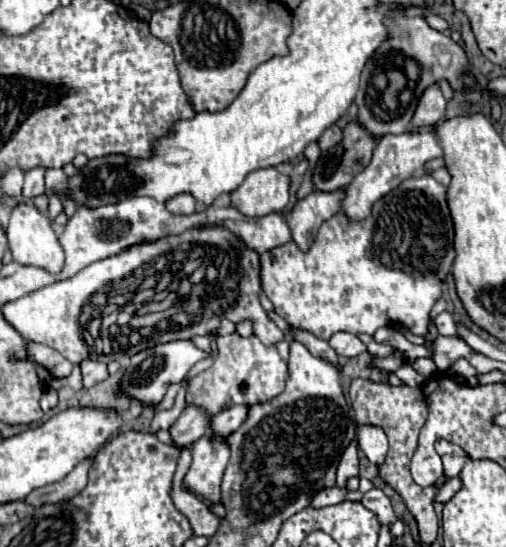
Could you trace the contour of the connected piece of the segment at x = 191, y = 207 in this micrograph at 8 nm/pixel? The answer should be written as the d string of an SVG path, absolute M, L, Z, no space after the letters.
M185 193L175 195L173 199L169 199L169 201L165 203L165 207L167 207L171 213L175 213L175 215L193 215L193 213L197 211L195 199L193 199L191 195L185 195Z

